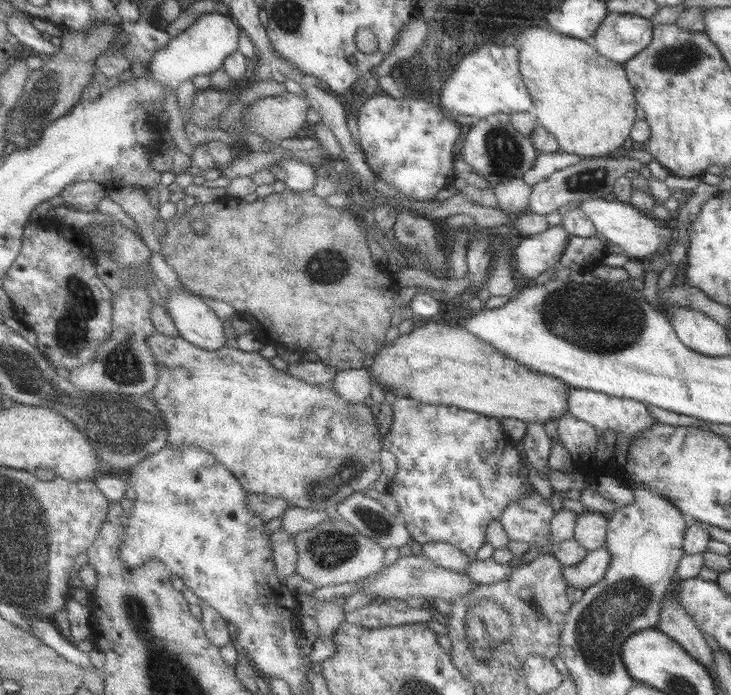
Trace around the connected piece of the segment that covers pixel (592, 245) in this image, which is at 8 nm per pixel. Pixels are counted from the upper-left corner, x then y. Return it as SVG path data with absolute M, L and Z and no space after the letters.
M571 235L558 266L576 272L590 271L599 266L608 254L607 241L604 239Z

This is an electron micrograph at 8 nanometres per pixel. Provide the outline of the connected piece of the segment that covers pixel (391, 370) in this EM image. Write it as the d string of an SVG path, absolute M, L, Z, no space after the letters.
M432 322L421 328L416 327L411 333L403 334L395 340L392 346L383 347L369 369L374 380L379 381L386 392L396 392L399 396L415 398L426 404L459 406L490 418L505 421L518 419L526 424L532 422L544 424L550 419L556 420L568 414L567 390L570 387L567 383L506 357L496 347L492 347L486 340L478 338L460 324Z

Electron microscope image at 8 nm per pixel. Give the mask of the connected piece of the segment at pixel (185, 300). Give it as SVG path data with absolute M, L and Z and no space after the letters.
M168 289L167 310L175 319L181 335L204 350L222 350L228 344L224 320L204 297L186 290Z

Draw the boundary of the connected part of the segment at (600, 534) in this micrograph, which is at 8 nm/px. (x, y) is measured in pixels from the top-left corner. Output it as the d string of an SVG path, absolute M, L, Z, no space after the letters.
M598 511L583 512L576 521L574 538L586 550L598 550L607 541L607 521L609 515Z

